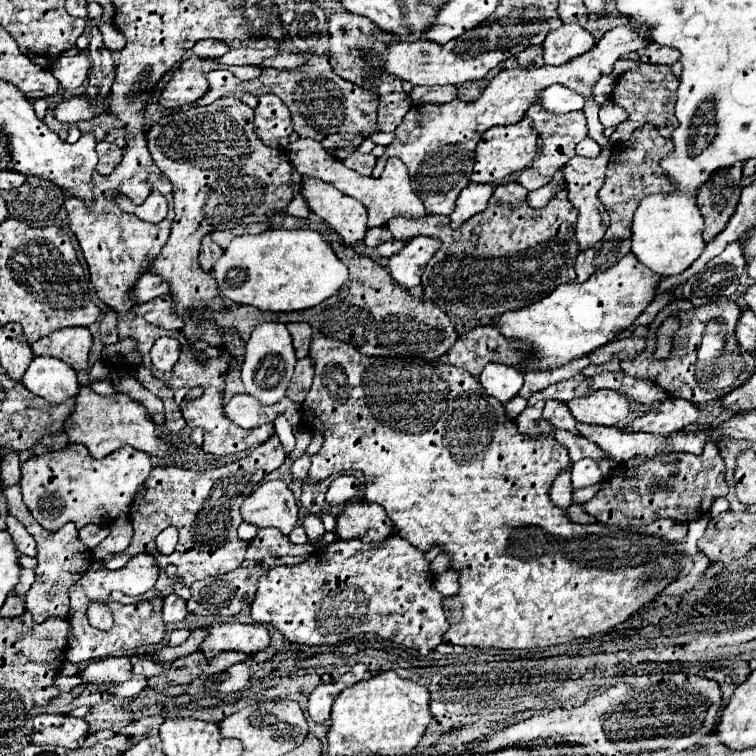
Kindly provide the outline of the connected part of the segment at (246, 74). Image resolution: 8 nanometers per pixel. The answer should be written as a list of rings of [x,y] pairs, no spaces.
[[[244,65],[244,67],[230,67],[230,73],[234,73],[240,81],[252,81],[252,79],[260,77],[262,69],[260,69],[260,67],[250,67],[250,65]]]

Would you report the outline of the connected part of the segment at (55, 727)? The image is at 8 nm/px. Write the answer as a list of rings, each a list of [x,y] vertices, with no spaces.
[[[38,715],[34,717],[34,731],[30,735],[30,743],[78,749],[86,735],[88,725],[84,719],[68,715]]]

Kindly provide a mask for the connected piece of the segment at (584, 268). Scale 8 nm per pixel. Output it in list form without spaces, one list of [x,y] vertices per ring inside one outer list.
[[[644,125],[632,133],[632,137],[626,143],[614,145],[610,163],[606,169],[606,181],[600,189],[600,201],[604,203],[608,215],[610,215],[610,227],[606,229],[606,237],[602,237],[592,249],[580,251],[576,257],[576,283],[584,283],[592,273],[604,271],[612,267],[616,261],[620,261],[626,253],[630,253],[630,225],[632,215],[638,207],[638,203],[652,193],[668,193],[676,189],[670,179],[660,171],[660,159],[672,151],[674,145],[670,139],[662,137],[654,125]]]

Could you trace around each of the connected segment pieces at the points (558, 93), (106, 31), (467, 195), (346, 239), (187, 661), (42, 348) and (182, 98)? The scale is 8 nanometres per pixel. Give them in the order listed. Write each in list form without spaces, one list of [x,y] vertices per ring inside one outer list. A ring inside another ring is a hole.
[[[550,85],[548,89],[542,91],[542,97],[538,99],[538,103],[552,113],[570,113],[570,111],[584,109],[586,97],[582,95],[574,97],[574,91],[562,85]]]
[[[102,22],[99,30],[103,36],[106,48],[116,57],[125,46],[124,35],[109,22]]]
[[[470,183],[468,187],[464,187],[458,201],[456,201],[456,209],[450,215],[450,227],[458,229],[472,215],[482,213],[488,205],[492,191],[494,191],[492,185],[482,185],[482,183]]]
[[[302,177],[300,195],[308,203],[308,209],[312,213],[316,213],[332,231],[336,231],[340,235],[342,243],[356,245],[362,241],[368,227],[366,227],[366,209],[360,201],[356,201],[354,197],[348,197],[346,193],[340,193],[334,185],[324,183],[320,179],[312,179],[312,177]]]
[[[196,651],[188,657],[180,657],[168,665],[166,679],[170,685],[182,685],[182,683],[192,683],[196,677],[206,677],[206,675],[216,675],[226,671],[228,667],[242,663],[246,659],[244,653],[236,651],[226,651],[220,653],[216,659],[206,659],[204,653]]]
[[[68,327],[32,343],[34,355],[50,355],[62,359],[74,371],[86,369],[90,349],[92,349],[92,335],[86,327]]]
[[[192,55],[192,59],[184,61],[176,71],[174,77],[168,81],[166,89],[160,93],[160,105],[162,107],[182,107],[192,105],[208,91],[208,73],[212,69],[220,69],[222,65],[214,59],[198,59]]]

